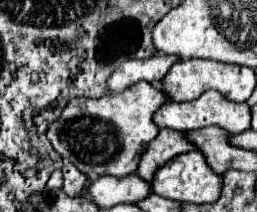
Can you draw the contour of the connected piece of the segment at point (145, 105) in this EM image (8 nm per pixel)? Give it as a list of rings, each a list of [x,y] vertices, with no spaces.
[[[138,82],[118,94],[102,98],[72,98],[60,118],[48,126],[48,140],[64,162],[72,162],[88,180],[112,172],[136,172],[140,154],[158,136],[152,114],[166,96],[150,82]]]

